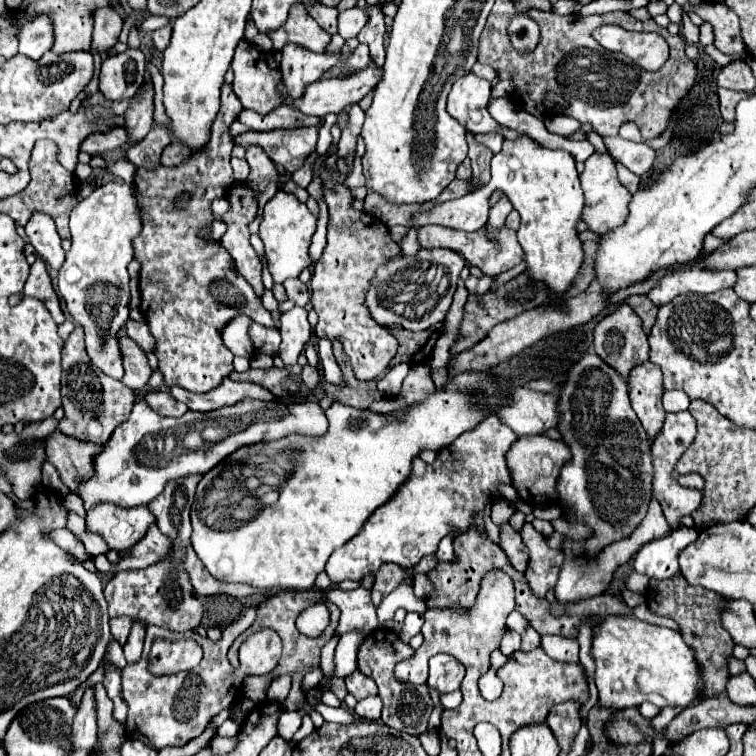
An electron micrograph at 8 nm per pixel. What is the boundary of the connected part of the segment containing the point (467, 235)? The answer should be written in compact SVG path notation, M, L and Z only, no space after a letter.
M422 226L418 232L420 244L424 248L450 248L458 254L462 254L466 258L466 262L470 266L478 266L486 276L498 276L510 268L514 268L516 264L520 264L524 252L516 240L516 232L510 228L502 228L498 234L486 234L484 228L478 232L462 232L462 230L452 230L452 228L444 228L444 226Z

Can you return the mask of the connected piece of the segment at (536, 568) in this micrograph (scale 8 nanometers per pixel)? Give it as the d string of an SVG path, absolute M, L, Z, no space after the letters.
M526 522L520 530L524 544L529 549L530 559L528 568L524 573L534 596L546 598L548 590L556 586L558 582L558 570L560 570L560 550L554 550L546 544L546 538L534 530L530 522Z

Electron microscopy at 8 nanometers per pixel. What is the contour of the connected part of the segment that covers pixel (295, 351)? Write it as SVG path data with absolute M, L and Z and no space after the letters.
M294 306L292 310L284 312L280 318L280 334L282 334L282 344L278 354L288 366L292 366L296 364L298 356L312 338L308 310L302 306Z

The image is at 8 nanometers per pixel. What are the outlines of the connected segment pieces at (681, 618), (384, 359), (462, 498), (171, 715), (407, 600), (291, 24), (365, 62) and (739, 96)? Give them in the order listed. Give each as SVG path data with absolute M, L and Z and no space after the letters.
M676 574L670 580L650 580L646 600L654 614L672 618L678 624L684 642L696 650L696 660L698 660L702 672L706 674L706 694L714 696L714 694L724 692L726 682L730 680L728 660L736 646L734 640L730 638L728 630L720 622L720 616L726 608L724 606L726 598L722 598L720 594L714 594L702 586L694 588L684 580L682 574Z
M324 164L320 174L324 184L324 198L330 210L330 220L328 244L320 260L316 262L310 278L312 304L318 312L318 324L314 332L318 338L342 342L344 352L348 354L358 380L374 380L388 368L388 364L396 356L398 340L394 338L390 326L374 322L366 306L366 292L378 266L384 266L384 262L390 262L394 256L402 256L402 250L390 238L388 226L382 220L352 208L350 188L342 184L346 174L340 174L334 168L334 174L328 176Z
M492 414L474 430L468 430L438 452L434 464L414 458L410 478L386 504L372 512L352 540L348 540L342 548L336 548L328 558L326 574L332 584L340 584L344 580L360 582L386 562L394 562L406 570L412 570L422 556L438 550L438 542L450 532L450 528L456 528L456 536L466 532L472 522L476 522L478 528L484 528L484 502L488 498L496 498L496 486L500 482L510 482L504 454L516 438L518 434L514 434L496 418L496 414Z
M250 608L240 620L236 620L234 624L224 628L222 638L218 642L212 642L210 638L200 638L196 632L182 634L182 640L196 640L202 646L204 658L196 668L178 672L178 674L170 674L170 676L156 676L148 670L150 648L156 638L176 640L176 636L180 636L180 634L178 632L164 634L162 628L156 628L156 626L146 628L146 644L144 644L140 662L134 666L126 666L122 670L122 690L124 690L124 700L128 704L128 724L126 724L128 736L136 738L136 740L142 738L142 742L154 750L160 750L164 746L184 746L188 740L202 734L202 730L208 726L210 718L214 718L218 712L232 706L236 702L236 696L240 700L240 696L242 696L240 688L236 694L236 684L234 684L236 670L228 662L226 652L232 646L232 642L244 630L250 628L254 618L256 618L256 612L254 612L254 608Z
M406 580L406 582L402 582L402 584L396 588L396 592L390 592L388 598L382 600L382 604L378 606L378 622L380 622L378 628L386 626L386 622L392 620L392 616L394 616L394 612L396 612L398 608L412 610L412 612L424 612L424 610L426 610L424 600L418 598L418 596L414 596L414 592L412 592L410 586L412 586L412 582Z
M298 2L290 8L290 16L286 26L280 26L274 32L268 32L274 42L274 50L280 50L284 44L294 42L312 52L324 52L330 42L330 34L324 32L318 22L306 12L306 8Z
M358 44L356 50L352 52L350 60L348 60L350 70L358 72L358 70L364 70L366 66L370 66L370 64L372 64L372 58L370 58L370 50L368 50L368 46L366 46L366 44Z
M718 88L719 108L722 112L724 122L734 122L734 108L740 100L750 98L750 94L742 94L742 92L734 92L726 88Z

